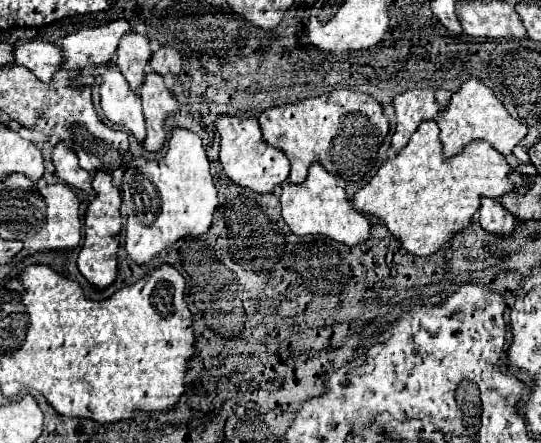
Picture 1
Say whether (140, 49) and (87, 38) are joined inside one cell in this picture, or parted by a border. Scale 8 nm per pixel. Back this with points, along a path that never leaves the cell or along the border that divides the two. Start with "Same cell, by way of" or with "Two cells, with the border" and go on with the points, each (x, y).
Two cells, with the border (115, 63), (116, 52), (118, 46), (120, 45), (121, 39), (127, 33), (130, 33), (132, 30)

